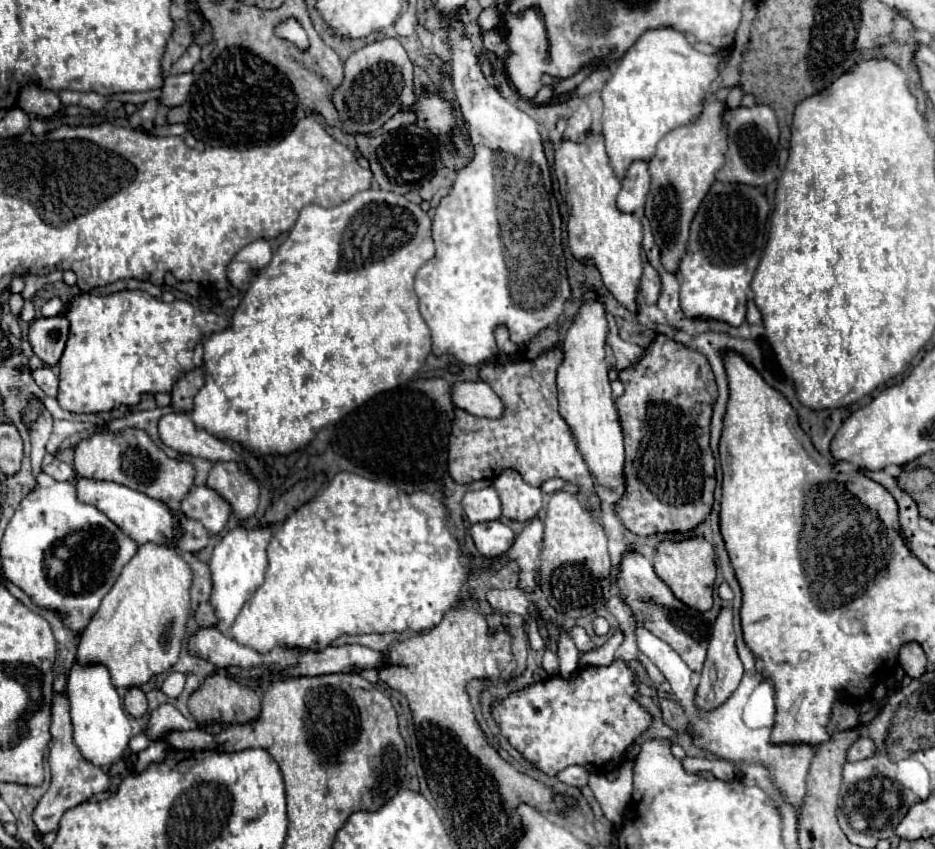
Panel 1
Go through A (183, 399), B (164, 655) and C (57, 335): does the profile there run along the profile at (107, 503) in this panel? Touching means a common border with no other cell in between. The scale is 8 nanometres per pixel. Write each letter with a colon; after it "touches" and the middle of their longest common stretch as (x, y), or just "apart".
A: apart
B: touches (156, 542)
C: apart

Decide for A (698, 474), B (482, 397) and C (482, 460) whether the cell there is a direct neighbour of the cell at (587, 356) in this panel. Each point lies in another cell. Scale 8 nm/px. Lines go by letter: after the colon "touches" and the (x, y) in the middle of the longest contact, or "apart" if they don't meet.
A: touches (623, 442)
B: apart
C: touches (565, 420)

